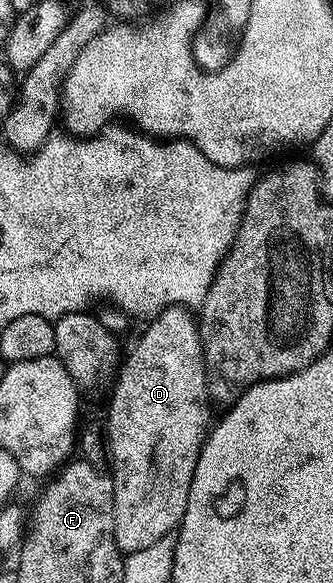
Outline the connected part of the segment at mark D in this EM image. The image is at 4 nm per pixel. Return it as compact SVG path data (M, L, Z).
M167 307L148 323L151 324L144 329L143 336L136 341L135 348L128 353L119 371L105 426L109 467L115 480L113 529L117 545L124 553L140 551L158 539L168 538L183 522L193 473L213 423L213 404L207 393L203 337L199 334L196 316L185 307Z

